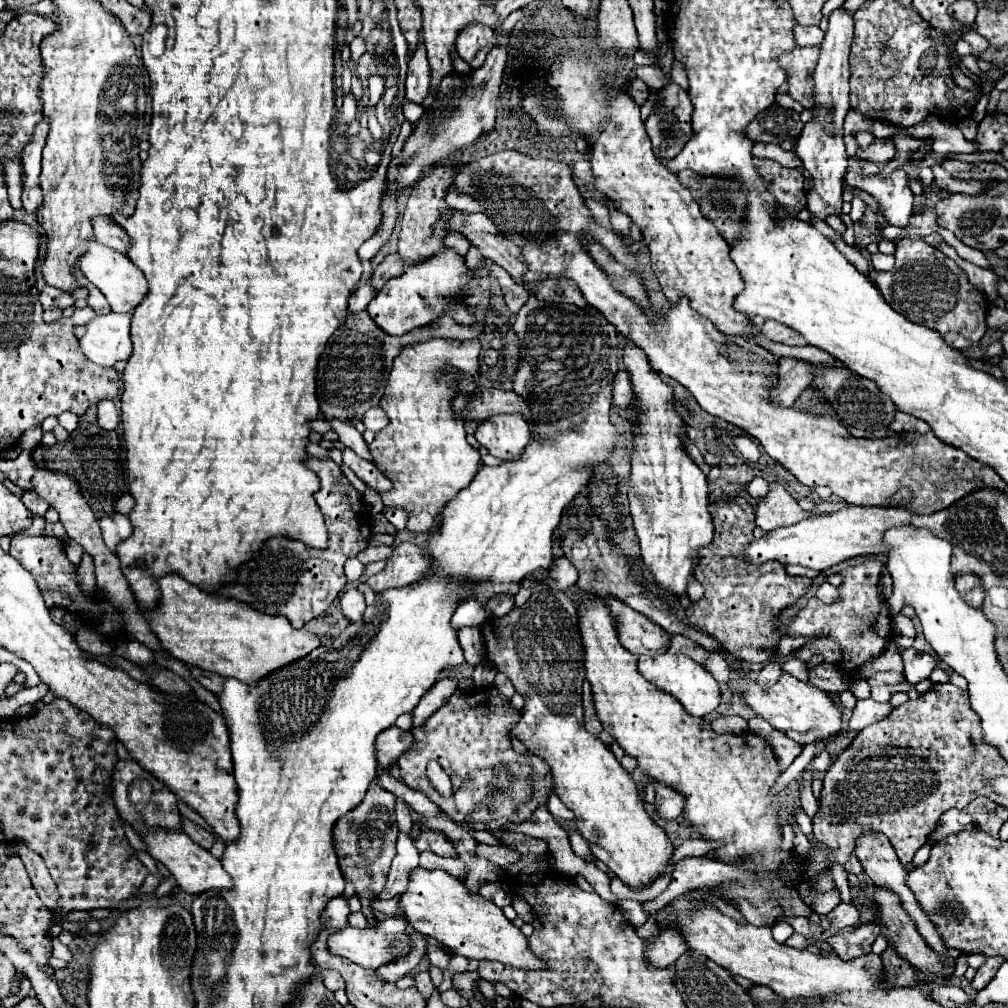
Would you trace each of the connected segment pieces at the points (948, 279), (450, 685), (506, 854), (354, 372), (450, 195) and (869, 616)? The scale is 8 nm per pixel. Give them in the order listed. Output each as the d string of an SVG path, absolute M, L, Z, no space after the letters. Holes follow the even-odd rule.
M905 237L897 241L895 259L895 271L871 271L871 279L895 311L917 325L935 329L953 349L967 349L985 335L985 313L989 303L985 295L967 281L967 275L955 265L955 261L927 241Z
M449 677L439 679L439 681L421 697L419 705L413 709L413 727L423 725L425 719L427 719L435 709L439 709L439 707L453 695L455 689L457 689L457 681L455 681L455 679L449 679Z
M477 843L475 855L483 857L483 859L487 859L487 861L499 865L499 867L509 865L509 863L513 863L513 861L519 859L519 855L513 853L511 849L507 849L503 845L487 845L487 843Z
M367 311L359 313L349 313L345 323L333 333L329 339L323 357L319 359L317 367L317 399L321 405L323 417L337 417L337 419L353 419L353 417L363 417L363 413L377 405L379 399L383 397L383 389L389 377L389 371L393 367L393 359L399 355L401 347L417 343L417 341L429 341L435 337L441 339L475 339L483 331L483 323L475 321L475 325L459 325L453 321L451 315L441 315L437 321L415 327L407 331L405 335L399 337L389 337L375 321L371 321Z
M454 186L449 188L449 192L445 196L445 202L456 210L485 214L485 209L471 195L459 193Z
M865 559L863 563L855 567L847 567L841 571L843 583L837 587L839 599L835 603L823 603L817 597L811 597L803 609L795 613L795 617L789 619L787 635L789 637L825 637L841 647L841 661L837 667L847 675L849 681L857 681L857 667L867 665L871 659L879 657L887 643L891 643L893 633L893 621L889 615L889 607L881 595L879 579L881 579L883 563L879 559ZM823 629L829 629L827 635L823 635Z

